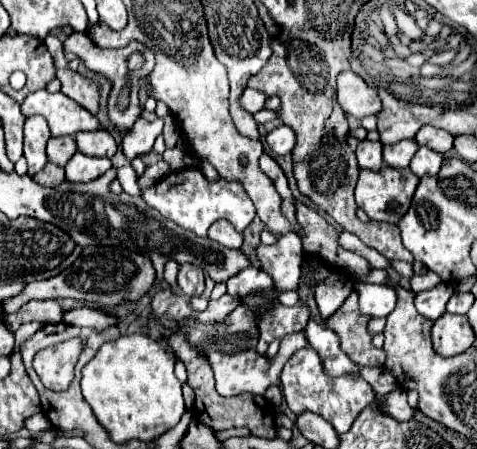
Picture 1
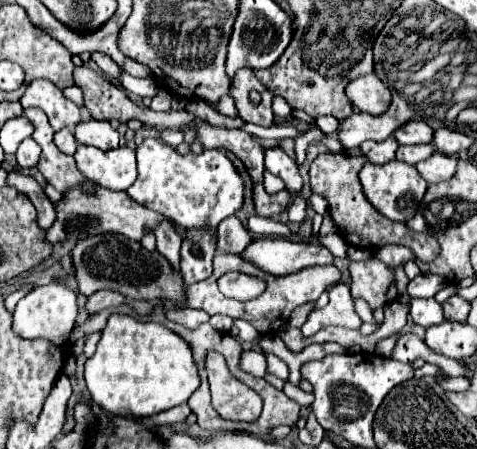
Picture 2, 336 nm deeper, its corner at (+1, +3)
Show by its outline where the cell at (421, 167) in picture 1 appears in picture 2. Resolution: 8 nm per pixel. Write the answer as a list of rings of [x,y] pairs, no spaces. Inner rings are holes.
[[[433,152],[427,160],[417,164],[417,170],[429,184],[435,184],[435,182],[449,180],[455,174],[455,166],[457,166],[455,156]]]

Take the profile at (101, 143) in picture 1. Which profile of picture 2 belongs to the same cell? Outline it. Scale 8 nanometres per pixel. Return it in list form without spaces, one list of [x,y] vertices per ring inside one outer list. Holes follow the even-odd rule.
[[[89,120],[89,122],[79,122],[75,126],[75,140],[79,144],[89,144],[101,150],[111,150],[119,146],[119,132],[109,122]]]

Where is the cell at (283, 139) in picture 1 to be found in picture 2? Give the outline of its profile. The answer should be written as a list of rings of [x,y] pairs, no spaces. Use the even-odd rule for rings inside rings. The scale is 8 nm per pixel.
[[[267,148],[265,150],[265,168],[271,174],[283,178],[285,186],[287,186],[287,190],[291,194],[297,192],[303,186],[303,180],[301,180],[299,172],[297,172],[295,160],[291,160],[281,148]]]

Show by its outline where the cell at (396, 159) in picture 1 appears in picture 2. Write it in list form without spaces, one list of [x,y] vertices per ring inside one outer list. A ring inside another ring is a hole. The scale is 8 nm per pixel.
[[[423,144],[423,146],[399,146],[397,148],[397,160],[407,162],[407,164],[417,164],[425,158],[429,158],[435,152],[435,148],[431,144]]]

